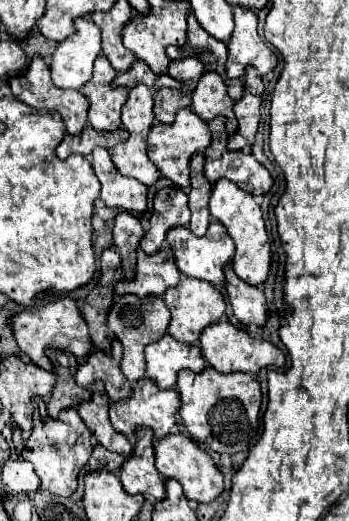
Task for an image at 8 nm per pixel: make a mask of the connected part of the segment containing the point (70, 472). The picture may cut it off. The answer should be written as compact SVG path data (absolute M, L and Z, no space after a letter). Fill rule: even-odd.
M66 408L58 414L56 420L50 416L40 416L36 412L30 436L24 440L22 458L34 464L42 490L52 492L54 496L72 496L78 486L76 478L84 464L88 462L90 452L92 452L90 430L86 428L86 424L82 422L74 408Z

